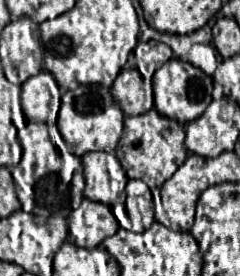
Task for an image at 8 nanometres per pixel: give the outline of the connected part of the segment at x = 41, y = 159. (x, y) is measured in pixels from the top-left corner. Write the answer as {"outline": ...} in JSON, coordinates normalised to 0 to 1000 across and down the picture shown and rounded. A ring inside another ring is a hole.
{"outline":[[[208,264],[200,272],[208,272],[200,279],[200,322],[217,337],[217,359],[208,359],[208,380],[200,380],[208,402],[200,402],[192,438],[183,446],[117,446],[108,435],[108,446],[67,453],[75,460],[75,511],[92,525],[92,583],[83,583],[75,605],[92,612],[92,627],[108,641],[108,663],[125,663],[142,678],[142,721],[158,728],[158,743],[175,743],[175,757],[192,757],[225,786],[283,786],[292,764],[321,757],[350,717],[338,710],[346,710],[342,696],[354,681],[354,649],[346,623],[325,620],[342,609],[338,569],[317,569],[300,554],[300,540],[267,511],[238,460],[258,341],[225,279]],[[183,449],[196,453],[200,467],[192,467],[192,453]],[[242,554],[254,576],[242,569]],[[292,688],[296,710],[304,710],[296,714],[296,743]]]}

